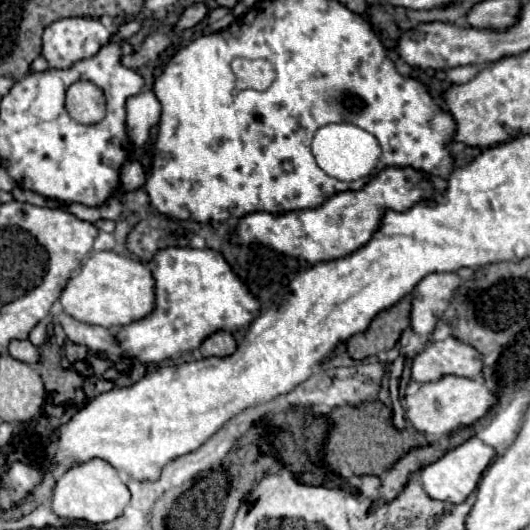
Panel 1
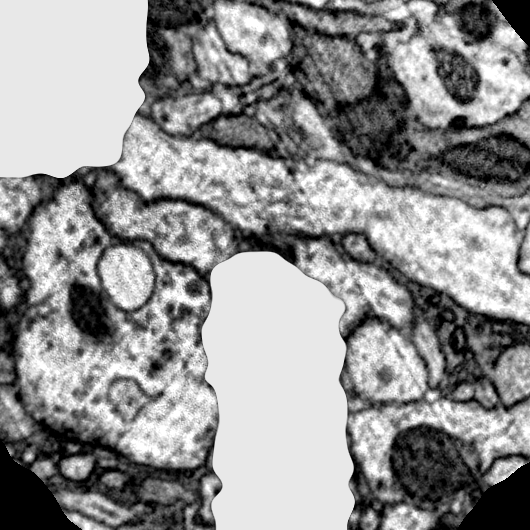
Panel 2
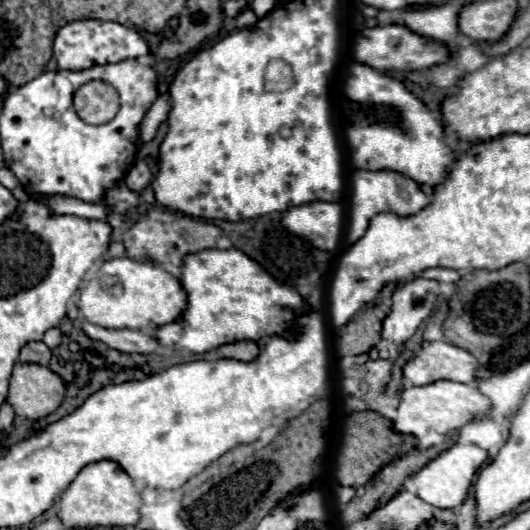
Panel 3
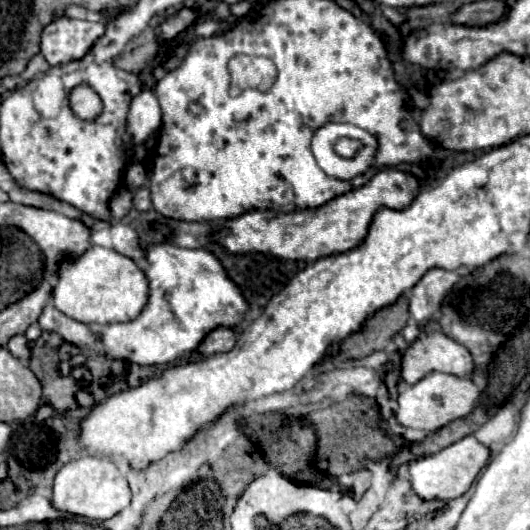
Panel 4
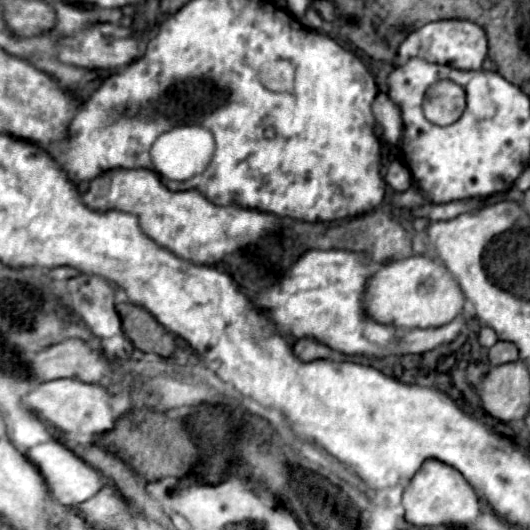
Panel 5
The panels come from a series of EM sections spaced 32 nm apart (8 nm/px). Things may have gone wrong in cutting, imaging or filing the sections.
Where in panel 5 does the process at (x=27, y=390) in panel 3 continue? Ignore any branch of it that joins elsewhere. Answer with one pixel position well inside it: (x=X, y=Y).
(x=505, y=393)

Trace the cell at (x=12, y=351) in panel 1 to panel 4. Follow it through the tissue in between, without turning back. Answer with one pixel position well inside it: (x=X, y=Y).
(x=19, y=346)

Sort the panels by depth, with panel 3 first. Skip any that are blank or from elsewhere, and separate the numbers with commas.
3, 5, 2, 1, 4

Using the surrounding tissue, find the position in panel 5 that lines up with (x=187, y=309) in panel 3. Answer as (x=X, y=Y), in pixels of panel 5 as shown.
(x=358, y=310)

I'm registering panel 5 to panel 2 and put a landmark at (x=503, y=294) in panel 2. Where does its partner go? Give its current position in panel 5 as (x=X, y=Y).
(x=439, y=429)

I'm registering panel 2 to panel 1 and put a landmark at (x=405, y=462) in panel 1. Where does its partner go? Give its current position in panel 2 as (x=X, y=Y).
(x=326, y=31)

